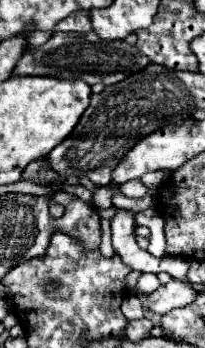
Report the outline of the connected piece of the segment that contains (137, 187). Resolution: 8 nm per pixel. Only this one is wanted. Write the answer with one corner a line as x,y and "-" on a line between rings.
134,179
130,183
122,183
122,195
126,195
128,198
142,198
148,193
148,187
140,181
140,179

